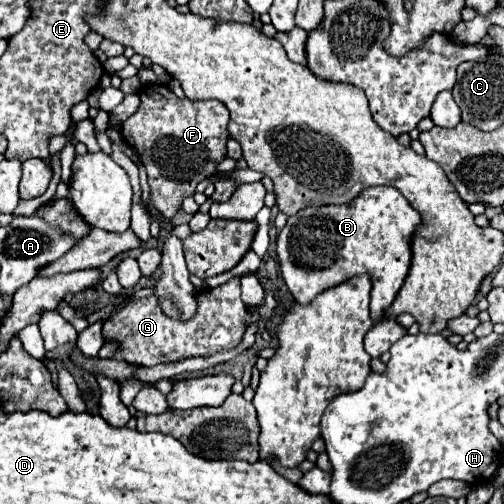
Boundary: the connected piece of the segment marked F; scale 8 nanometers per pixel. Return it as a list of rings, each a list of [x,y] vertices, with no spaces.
[[[164,84],[142,86],[138,96],[140,96],[138,112],[122,124],[122,138],[138,152],[138,158],[142,160],[148,172],[148,184],[152,188],[152,204],[160,208],[160,212],[166,218],[172,218],[180,210],[182,198],[192,196],[196,184],[210,178],[216,172],[216,164],[226,158],[226,142],[228,142],[226,124],[230,120],[230,114],[220,100],[202,100],[202,102],[198,100],[192,102],[188,98],[180,100]]]

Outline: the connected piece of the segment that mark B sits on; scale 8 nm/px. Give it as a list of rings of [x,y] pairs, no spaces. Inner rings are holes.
[[[388,186],[366,188],[356,200],[342,206],[308,206],[290,216],[278,232],[276,258],[280,274],[294,300],[308,304],[326,288],[368,272],[374,284],[370,314],[372,320],[380,320],[404,284],[412,258],[412,236],[420,224],[420,214],[396,188]]]

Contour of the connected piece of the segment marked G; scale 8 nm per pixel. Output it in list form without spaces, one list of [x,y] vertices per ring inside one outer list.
[[[232,278],[218,288],[200,290],[196,294],[196,304],[196,316],[192,316],[192,320],[178,322],[162,312],[158,296],[134,298],[104,322],[102,334],[104,338],[120,342],[116,360],[124,360],[134,366],[156,366],[192,356],[210,356],[238,346],[242,334],[246,332],[246,304],[240,300],[240,278]]]

